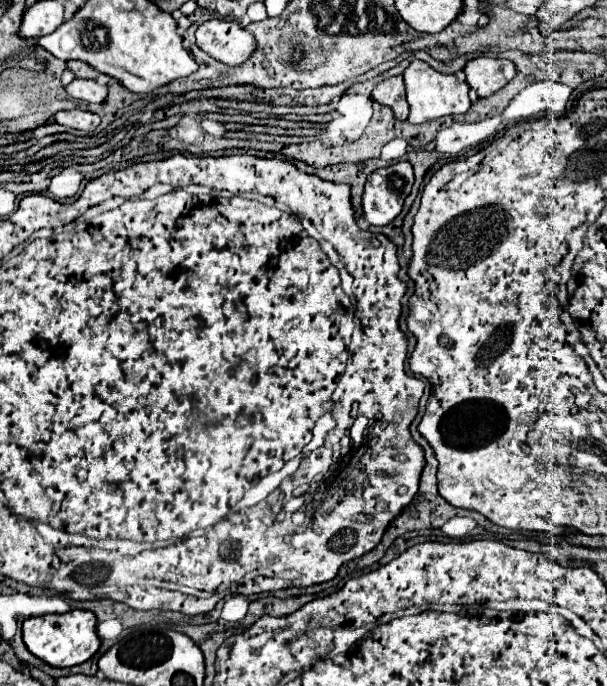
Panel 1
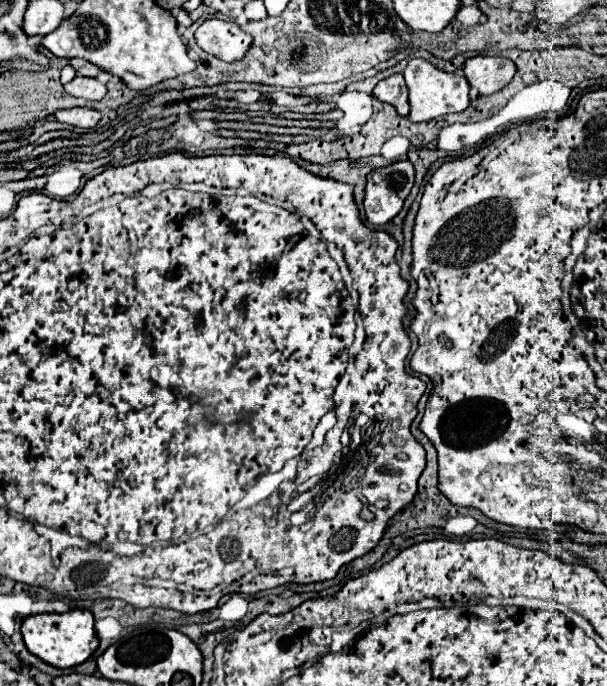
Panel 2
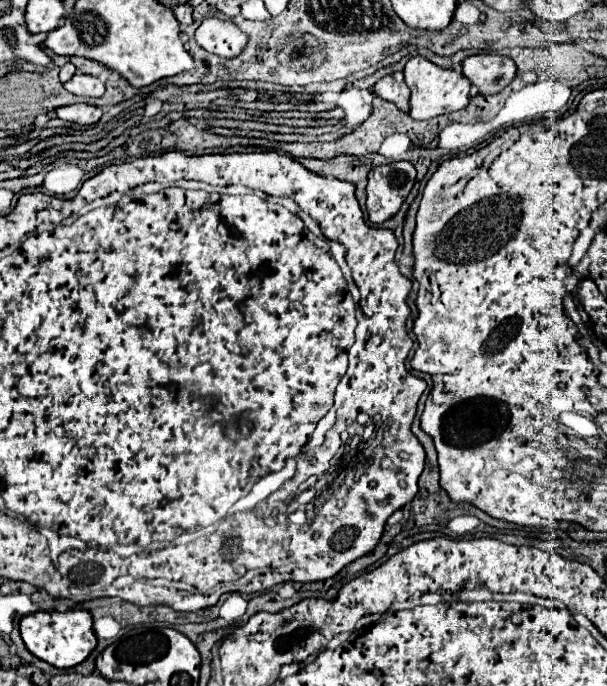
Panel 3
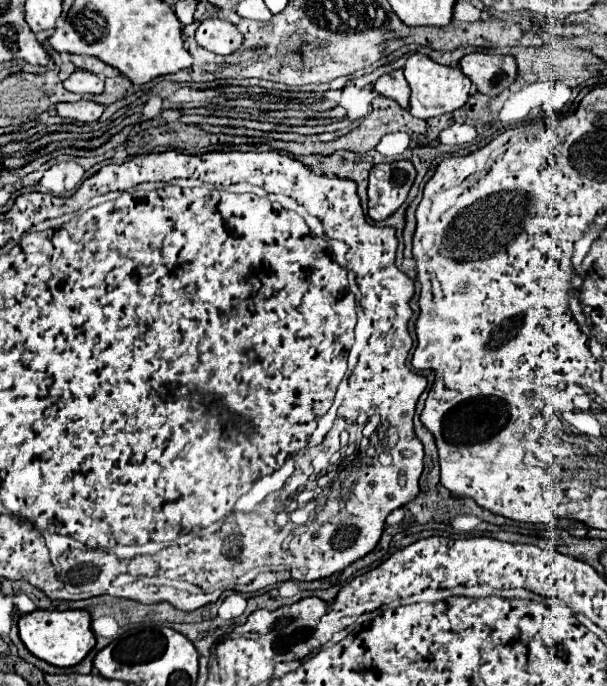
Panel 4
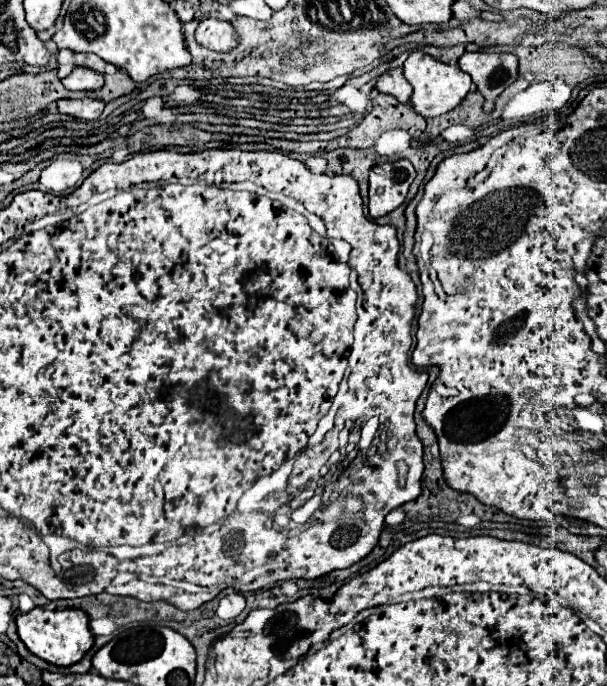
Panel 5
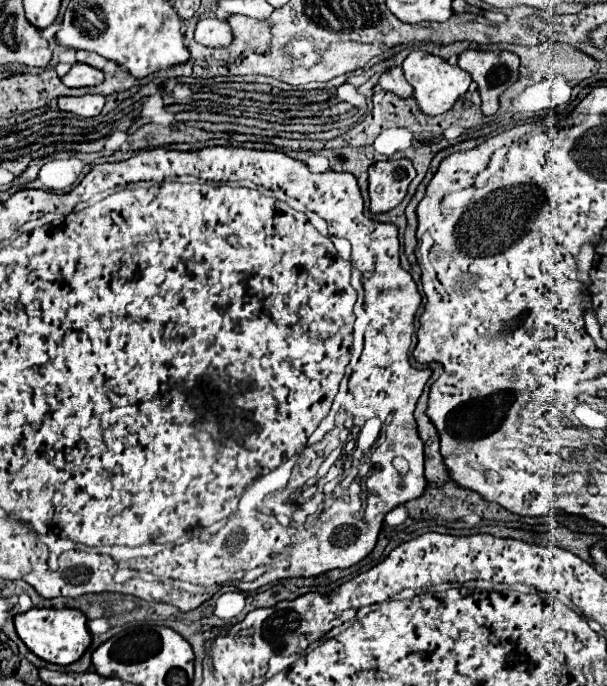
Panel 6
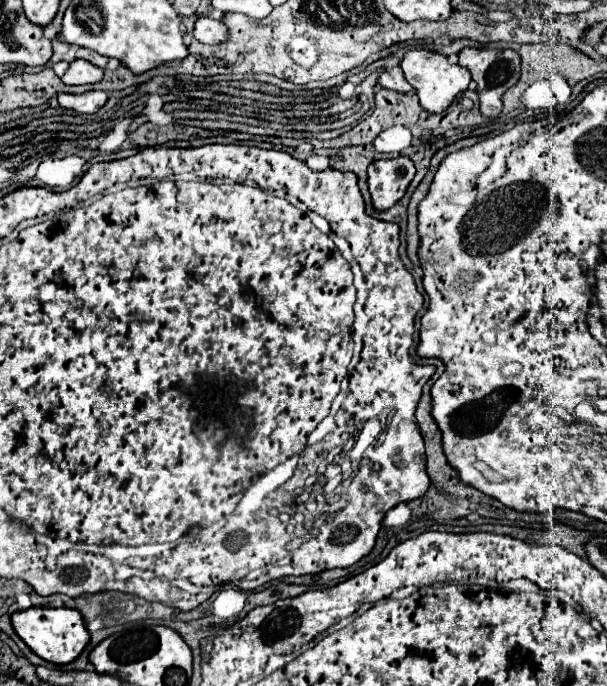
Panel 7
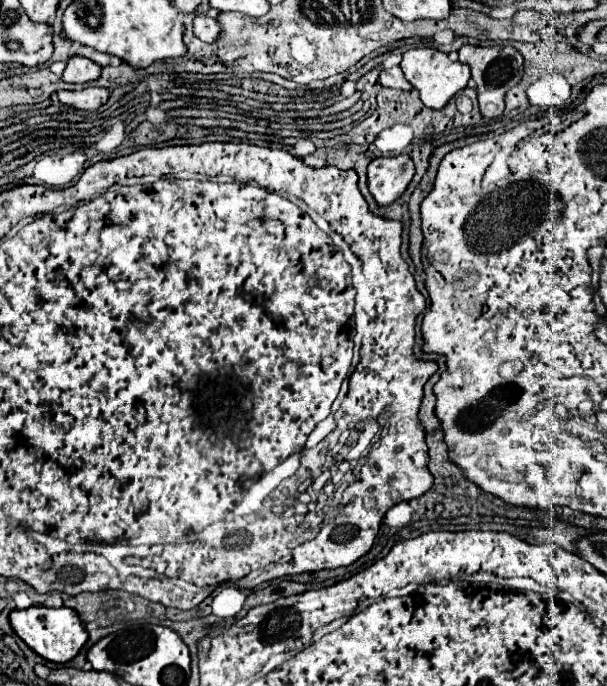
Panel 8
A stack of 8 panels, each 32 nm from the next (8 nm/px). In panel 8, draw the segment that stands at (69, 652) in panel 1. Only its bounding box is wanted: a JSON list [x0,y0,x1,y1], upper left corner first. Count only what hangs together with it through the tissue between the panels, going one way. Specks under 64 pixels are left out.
[10,606,88,664]

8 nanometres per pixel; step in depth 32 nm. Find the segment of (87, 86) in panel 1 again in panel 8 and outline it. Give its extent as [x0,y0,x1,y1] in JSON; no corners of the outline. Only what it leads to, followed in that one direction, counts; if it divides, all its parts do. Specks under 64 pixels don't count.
[62,56,102,84]

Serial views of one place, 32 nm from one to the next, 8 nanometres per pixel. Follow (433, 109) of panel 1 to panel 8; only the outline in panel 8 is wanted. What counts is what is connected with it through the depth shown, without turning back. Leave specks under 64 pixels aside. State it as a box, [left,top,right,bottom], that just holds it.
[400,48,470,110]

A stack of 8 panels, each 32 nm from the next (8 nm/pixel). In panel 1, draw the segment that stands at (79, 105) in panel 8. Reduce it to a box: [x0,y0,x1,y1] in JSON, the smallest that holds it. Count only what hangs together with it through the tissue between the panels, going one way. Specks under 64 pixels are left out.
[54,110,100,134]

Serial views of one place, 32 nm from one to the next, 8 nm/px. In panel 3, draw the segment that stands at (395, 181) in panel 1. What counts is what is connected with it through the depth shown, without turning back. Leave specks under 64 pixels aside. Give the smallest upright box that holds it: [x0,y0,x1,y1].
[366,162,416,224]

